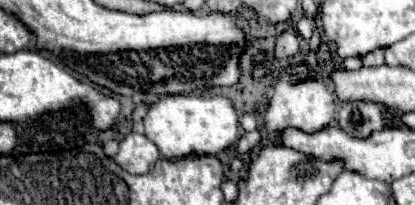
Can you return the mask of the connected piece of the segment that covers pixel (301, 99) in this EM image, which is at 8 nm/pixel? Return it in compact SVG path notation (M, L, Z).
M322 76L304 78L294 84L290 82L290 78L282 78L274 86L274 96L268 102L264 124L270 134L280 134L284 128L300 128L304 132L318 132L318 128L326 128L334 120L334 114L336 114L334 86L326 82Z

